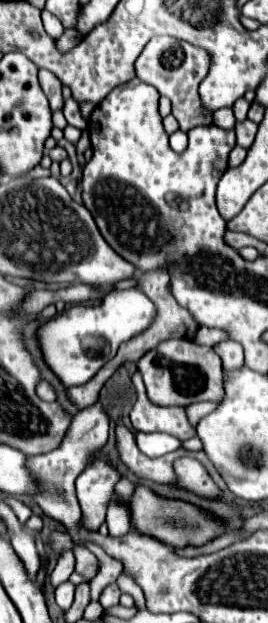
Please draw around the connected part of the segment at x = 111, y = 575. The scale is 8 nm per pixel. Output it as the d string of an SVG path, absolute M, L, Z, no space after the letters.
M92 541L86 543L86 547L100 559L100 571L98 571L98 575L90 581L92 599L98 599L100 593L102 593L102 589L104 589L108 583L114 583L114 581L118 579L118 575L122 573L122 563L120 563L120 561L116 563L116 559L108 557L108 555L102 551L102 547L98 547L98 545L92 543Z

